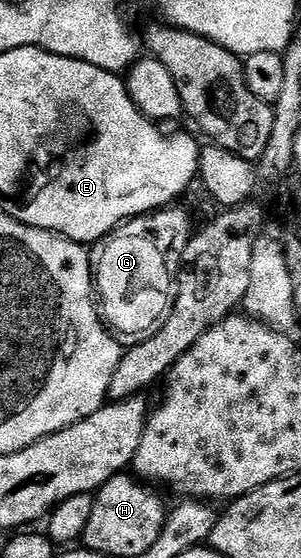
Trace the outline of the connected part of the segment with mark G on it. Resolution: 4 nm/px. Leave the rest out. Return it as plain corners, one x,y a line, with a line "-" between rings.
172,204
153,214
133,218
90,247
93,290
101,317
120,339
128,338
128,343
144,342
149,340
149,336
161,332
161,328
165,328
165,320
169,320
169,312
173,312
180,258
193,235
191,218
181,207

